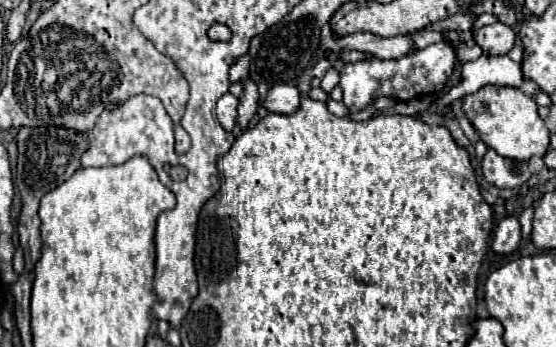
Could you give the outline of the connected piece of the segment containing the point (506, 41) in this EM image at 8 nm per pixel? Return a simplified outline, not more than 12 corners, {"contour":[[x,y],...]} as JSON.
{"contour":[[497,21],[481,27],[475,41],[485,55],[505,55],[515,31]]}

